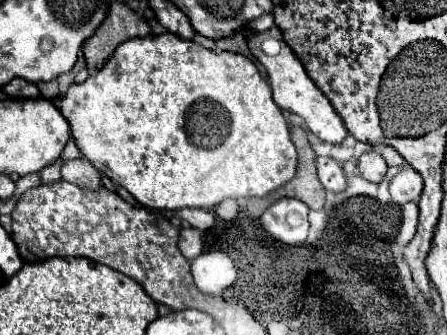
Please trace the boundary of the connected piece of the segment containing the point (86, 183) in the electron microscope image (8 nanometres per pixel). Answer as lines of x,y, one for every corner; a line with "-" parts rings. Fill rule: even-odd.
77,158
77,160
63,162
61,178
65,182
77,184
77,186
89,188
89,190
97,190
101,186
101,176
95,170
95,166
91,166
91,162
87,162
87,158

